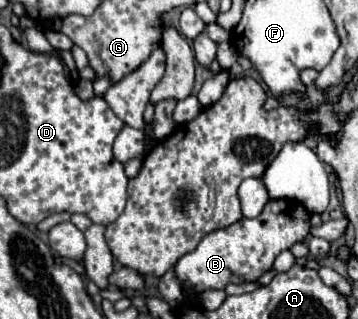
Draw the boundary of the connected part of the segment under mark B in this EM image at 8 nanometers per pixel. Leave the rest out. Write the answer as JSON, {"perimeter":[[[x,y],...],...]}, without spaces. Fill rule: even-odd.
{"perimeter":[[[271,200],[257,218],[241,218],[233,226],[213,230],[199,246],[185,254],[175,264],[175,272],[183,286],[191,286],[197,292],[217,288],[223,290],[229,282],[253,282],[265,274],[279,252],[289,250],[295,242],[303,242],[309,234],[309,212],[297,200]]]}

